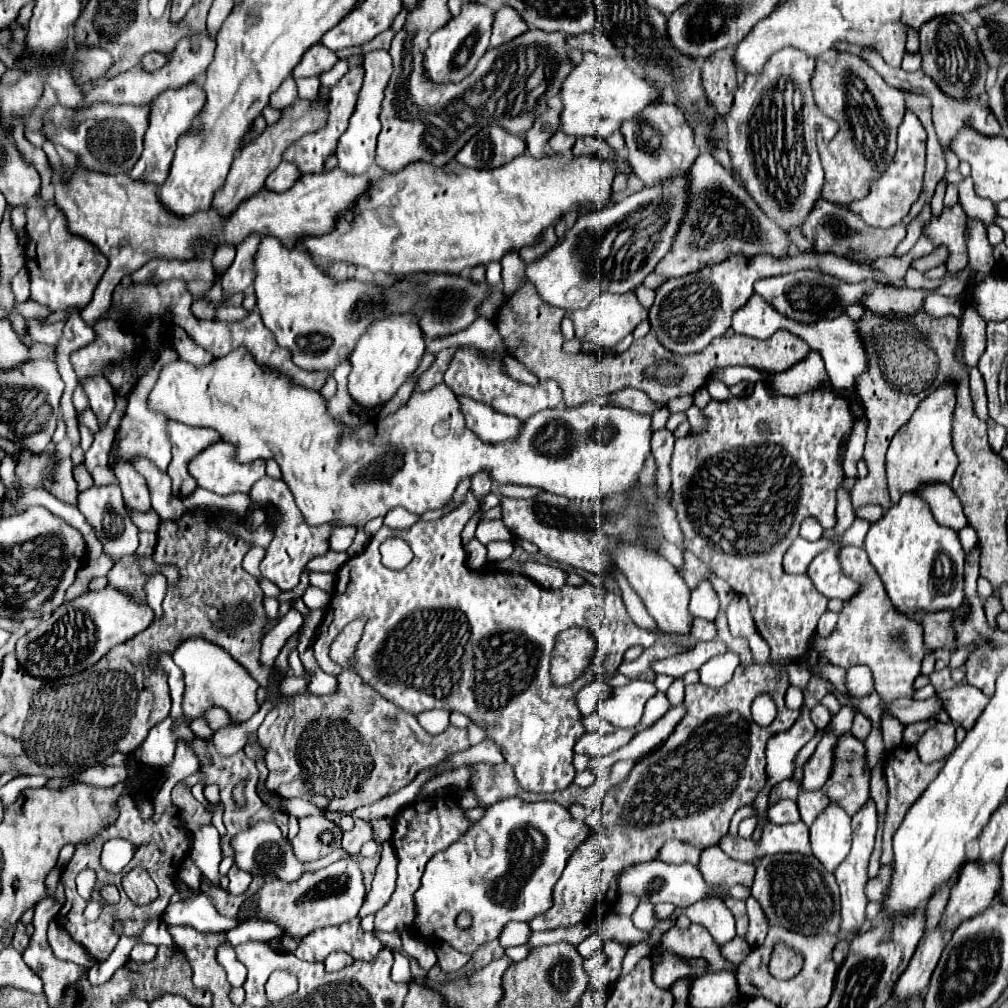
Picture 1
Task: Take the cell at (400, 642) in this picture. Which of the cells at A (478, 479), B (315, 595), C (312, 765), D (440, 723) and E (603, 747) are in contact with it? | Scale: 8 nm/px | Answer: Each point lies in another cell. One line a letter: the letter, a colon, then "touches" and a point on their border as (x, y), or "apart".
A: touches (474, 495)
B: touches (327, 604)
C: touches (380, 693)
D: touches (432, 709)
E: touches (576, 742)

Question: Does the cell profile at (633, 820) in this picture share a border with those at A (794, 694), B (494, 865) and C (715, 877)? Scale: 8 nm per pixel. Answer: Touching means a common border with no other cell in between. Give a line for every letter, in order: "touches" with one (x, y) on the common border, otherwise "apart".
A: touches (785, 702)
B: touches (558, 879)
C: touches (709, 846)

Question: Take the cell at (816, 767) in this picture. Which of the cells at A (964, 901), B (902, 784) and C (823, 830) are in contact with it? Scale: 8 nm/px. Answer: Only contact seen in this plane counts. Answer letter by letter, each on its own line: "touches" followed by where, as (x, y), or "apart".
A: apart
B: apart
C: apart

